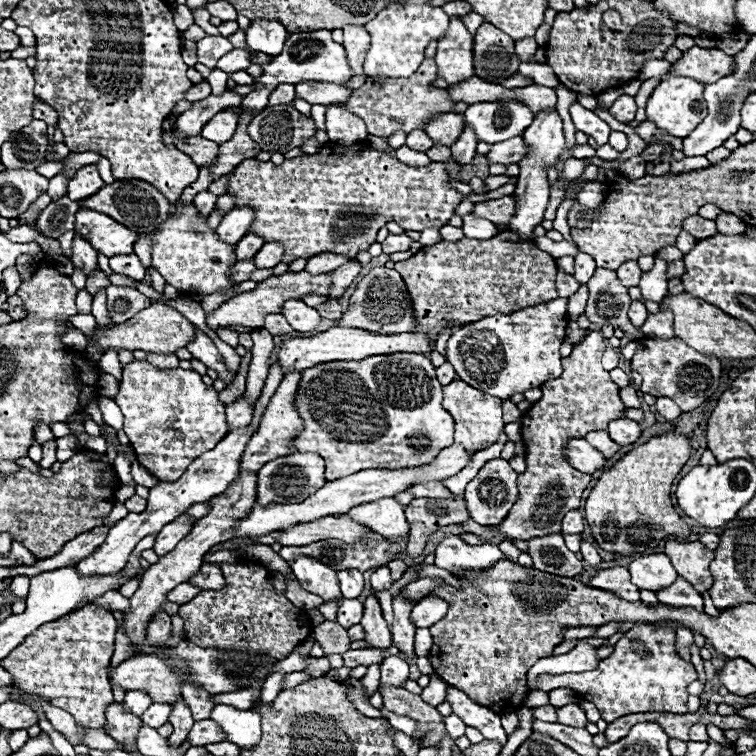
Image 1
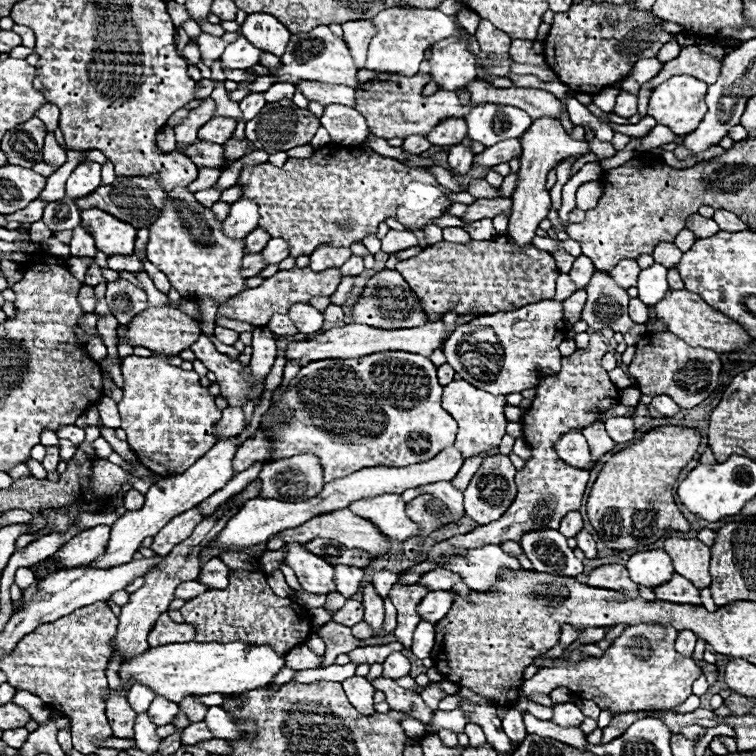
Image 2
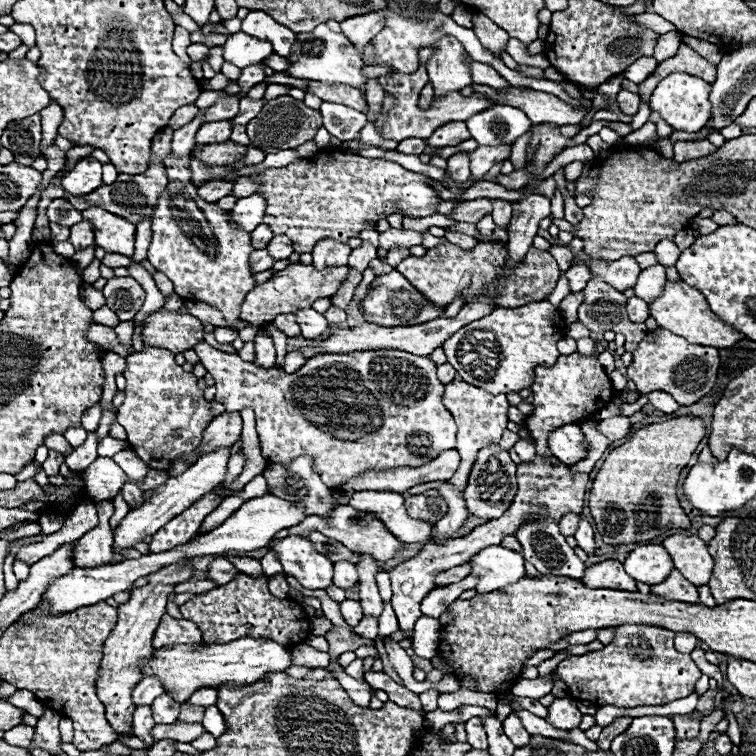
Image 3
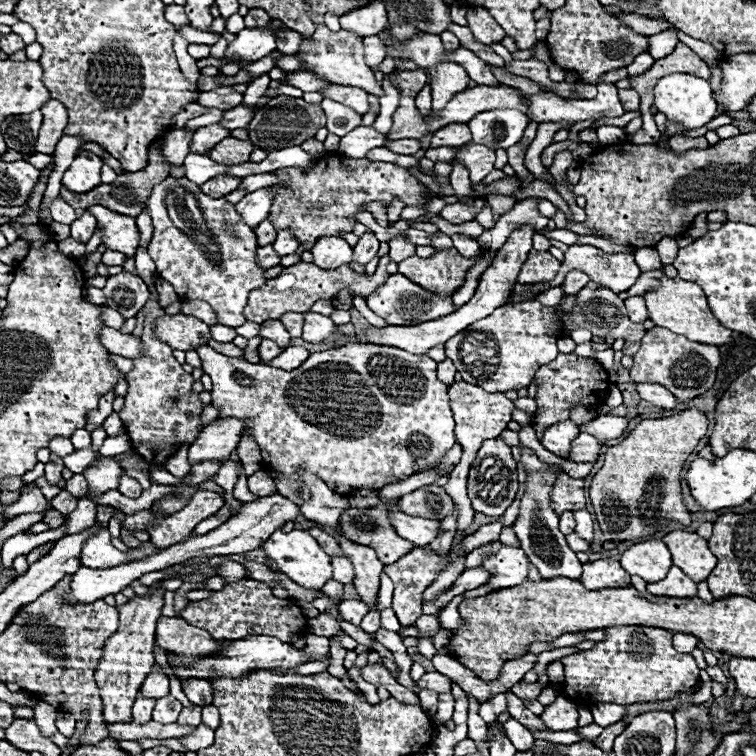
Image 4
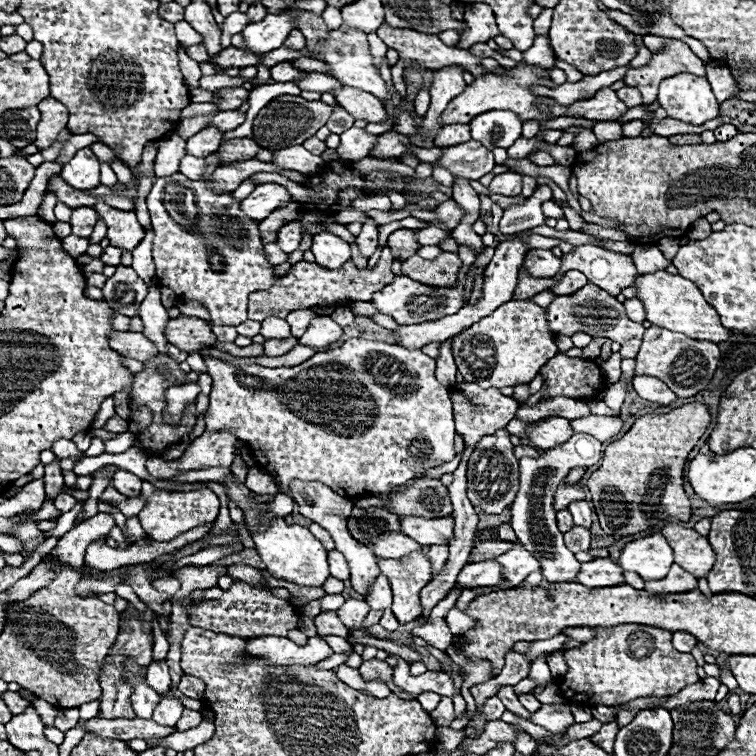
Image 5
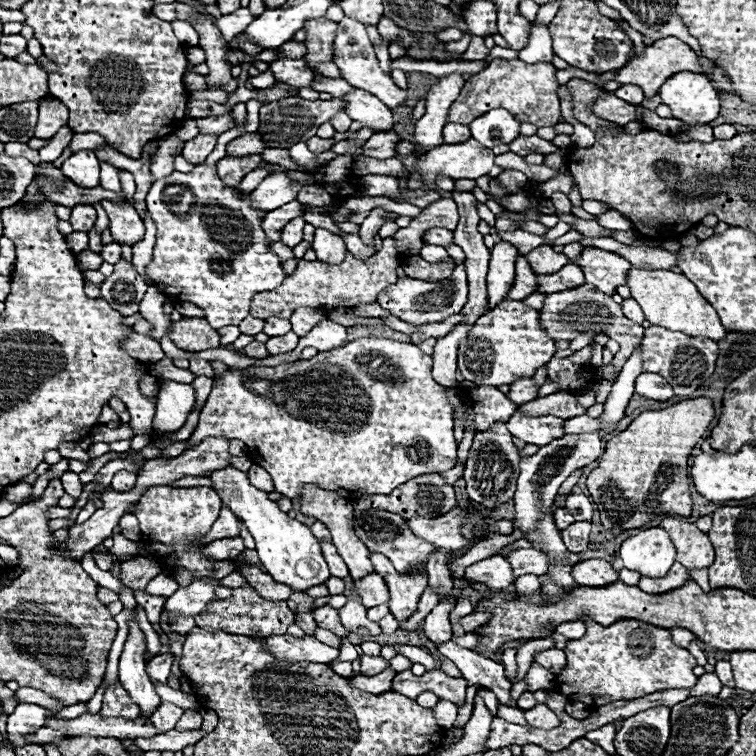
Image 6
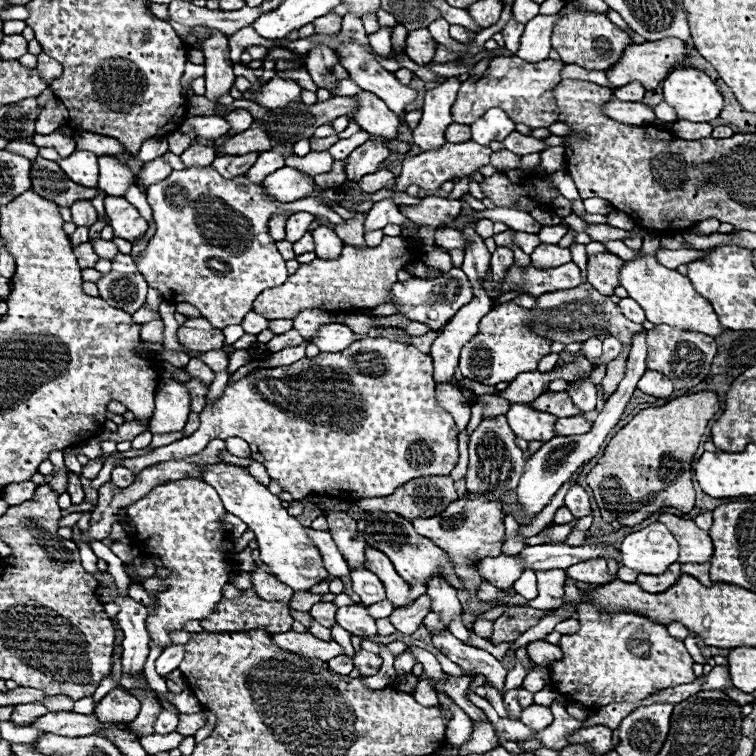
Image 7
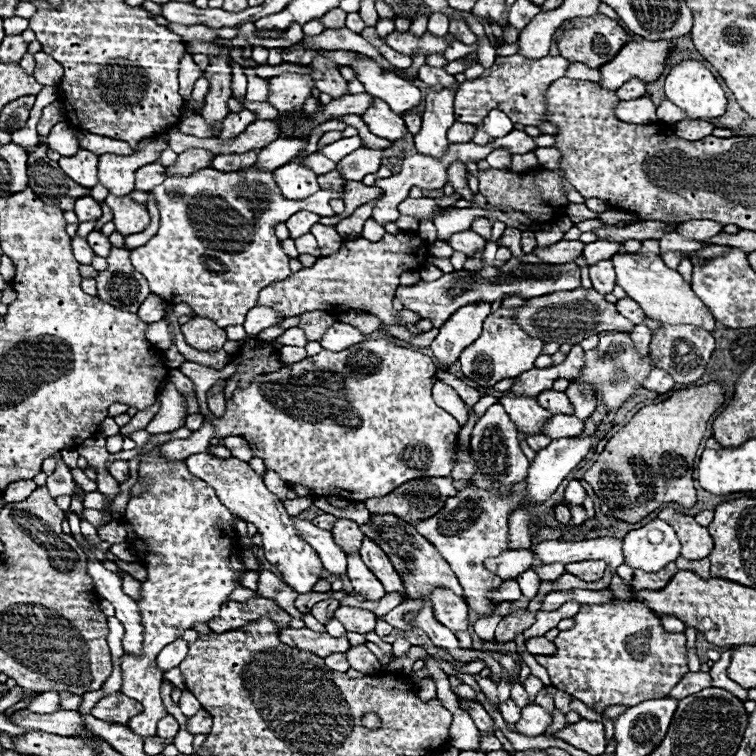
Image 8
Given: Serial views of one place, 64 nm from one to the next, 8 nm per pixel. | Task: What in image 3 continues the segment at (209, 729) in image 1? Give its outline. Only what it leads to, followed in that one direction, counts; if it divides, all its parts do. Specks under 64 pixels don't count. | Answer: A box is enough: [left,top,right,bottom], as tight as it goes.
[150,722,204,742]

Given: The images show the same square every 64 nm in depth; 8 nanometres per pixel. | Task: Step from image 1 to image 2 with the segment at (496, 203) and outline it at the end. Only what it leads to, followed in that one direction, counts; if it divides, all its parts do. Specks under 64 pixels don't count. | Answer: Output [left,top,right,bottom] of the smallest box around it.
[460,198,512,222]

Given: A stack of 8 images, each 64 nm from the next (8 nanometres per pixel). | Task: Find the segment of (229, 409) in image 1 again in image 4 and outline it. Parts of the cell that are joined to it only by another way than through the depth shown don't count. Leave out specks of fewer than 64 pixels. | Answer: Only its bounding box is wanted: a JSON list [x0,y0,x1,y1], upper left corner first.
[188,418,242,466]

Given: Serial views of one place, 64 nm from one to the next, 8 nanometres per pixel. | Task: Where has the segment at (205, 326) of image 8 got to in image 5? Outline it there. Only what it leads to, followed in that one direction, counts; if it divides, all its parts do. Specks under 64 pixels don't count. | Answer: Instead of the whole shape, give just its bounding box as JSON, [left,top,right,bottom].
[166,316,216,352]

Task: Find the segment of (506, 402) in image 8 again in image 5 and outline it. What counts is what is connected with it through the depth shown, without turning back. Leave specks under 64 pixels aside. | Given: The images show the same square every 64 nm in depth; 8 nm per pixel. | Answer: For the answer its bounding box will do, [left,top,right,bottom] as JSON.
[506,418,572,450]

